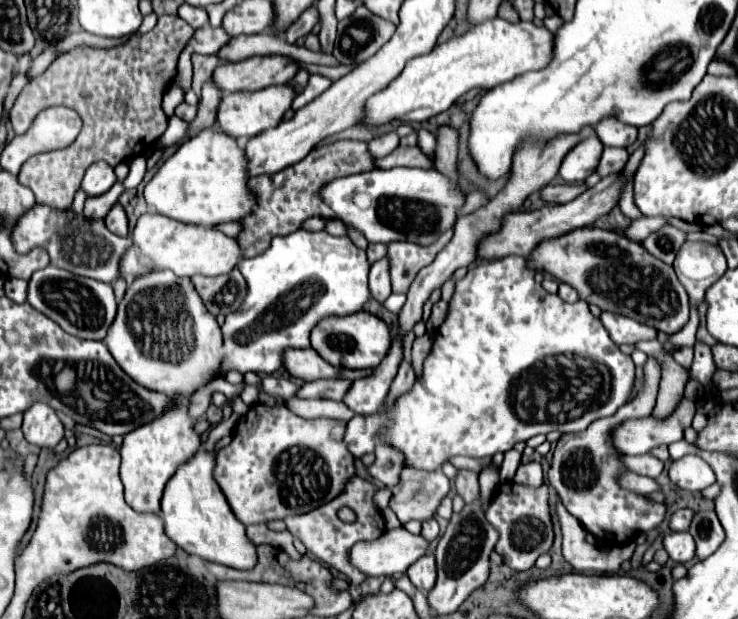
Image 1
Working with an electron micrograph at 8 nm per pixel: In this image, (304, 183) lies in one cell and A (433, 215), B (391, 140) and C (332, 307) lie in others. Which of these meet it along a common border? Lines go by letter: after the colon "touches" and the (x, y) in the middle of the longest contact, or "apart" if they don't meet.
A: touches (337, 178)
B: touches (371, 152)
C: touches (270, 243)

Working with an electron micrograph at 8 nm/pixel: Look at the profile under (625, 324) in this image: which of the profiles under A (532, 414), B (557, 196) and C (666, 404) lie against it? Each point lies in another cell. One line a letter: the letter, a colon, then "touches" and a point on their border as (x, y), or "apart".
A: touches (608, 332)
B: apart
C: touches (645, 340)

